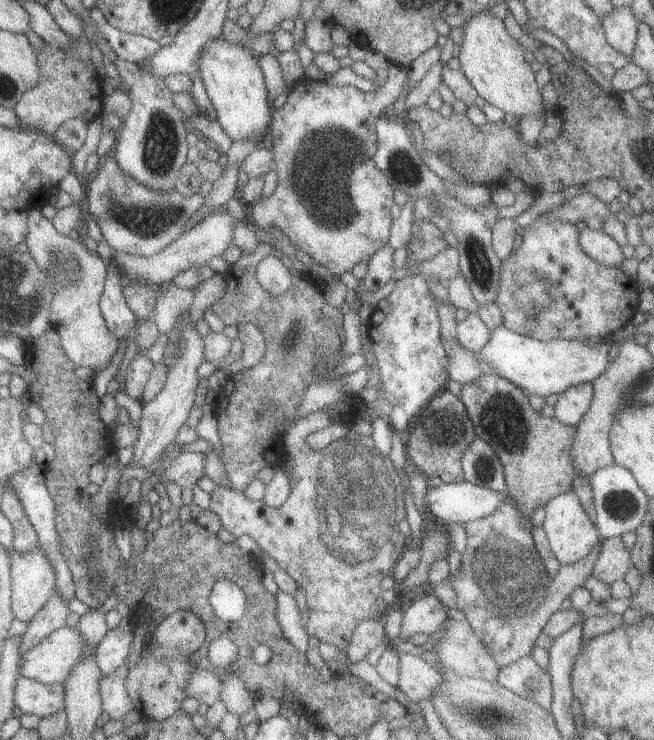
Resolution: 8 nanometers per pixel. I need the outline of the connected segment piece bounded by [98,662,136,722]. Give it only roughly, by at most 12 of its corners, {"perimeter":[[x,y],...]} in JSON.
{"perimeter":[[127,664],[103,675],[98,696],[103,717],[123,722],[136,708],[127,697]]}

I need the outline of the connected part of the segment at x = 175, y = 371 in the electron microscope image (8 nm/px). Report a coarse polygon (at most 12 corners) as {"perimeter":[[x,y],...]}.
{"perimeter":[[183,311],[164,388],[141,403],[127,465],[174,445],[193,407],[202,337]]}

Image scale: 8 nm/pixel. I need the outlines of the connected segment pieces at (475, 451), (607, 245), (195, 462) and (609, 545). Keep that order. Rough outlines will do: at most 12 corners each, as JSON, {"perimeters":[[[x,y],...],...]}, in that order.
{"perimeters":[[[475,436],[460,459],[464,481],[503,491],[495,452]],[[579,230],[577,245],[605,267],[624,260],[620,246],[601,230]],[[179,452],[156,489],[165,482],[192,489],[204,470],[204,454]],[[620,536],[600,542],[590,576],[605,585],[632,568]]]}

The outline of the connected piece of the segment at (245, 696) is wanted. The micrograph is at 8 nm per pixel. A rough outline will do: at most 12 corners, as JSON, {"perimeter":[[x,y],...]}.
{"perimeter":[[231,669],[222,670],[218,700],[239,716],[253,708],[254,696]]}

